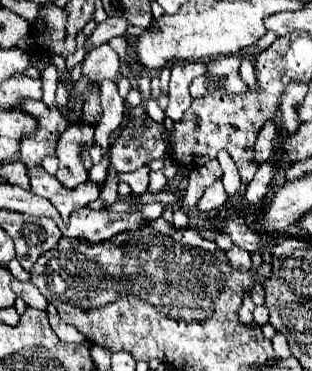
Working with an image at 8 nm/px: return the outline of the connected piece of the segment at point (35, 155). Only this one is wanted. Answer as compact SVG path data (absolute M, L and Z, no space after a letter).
M22 99L20 101L20 111L32 115L38 125L32 135L24 135L26 141L20 141L20 161L26 167L36 167L40 165L42 157L56 155L56 141L62 135L62 131L70 125L56 107L46 107L42 101L34 99Z

